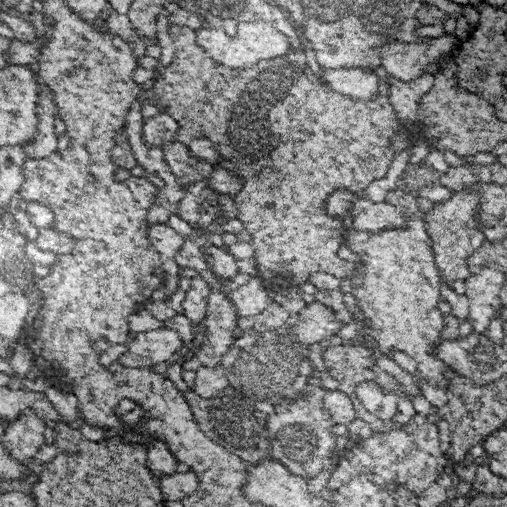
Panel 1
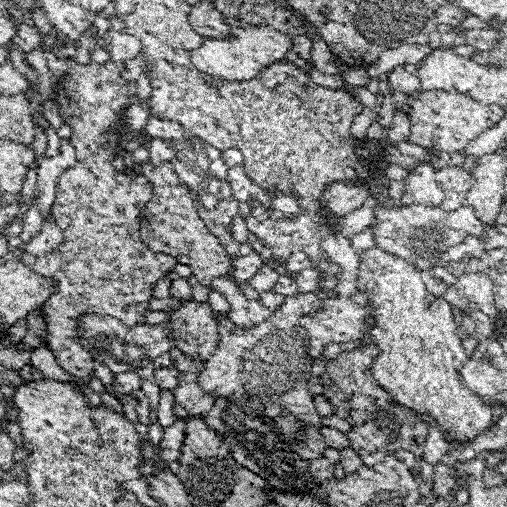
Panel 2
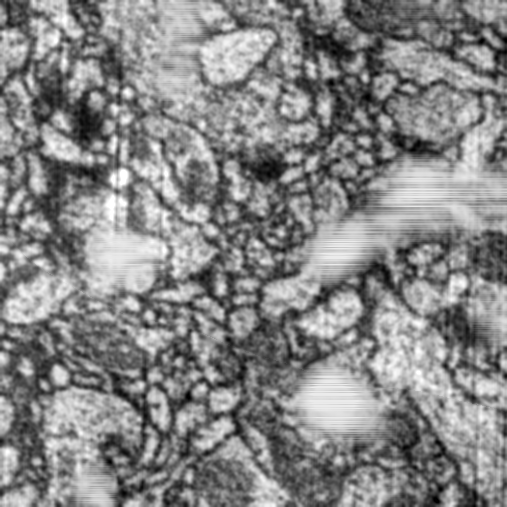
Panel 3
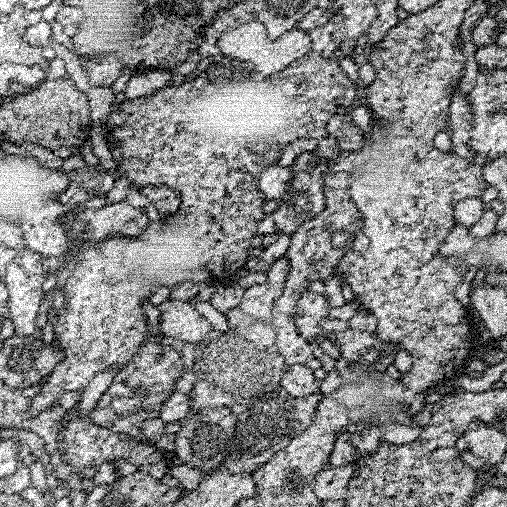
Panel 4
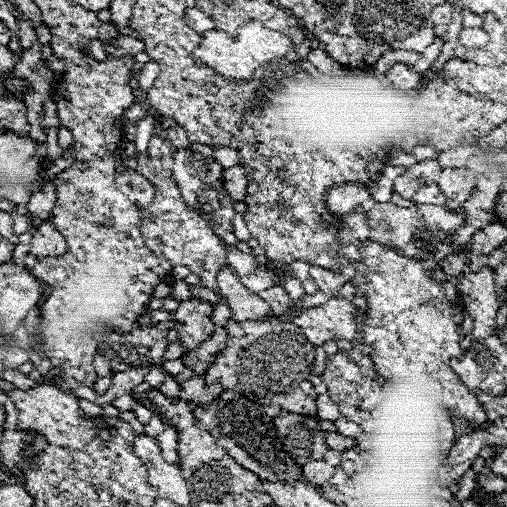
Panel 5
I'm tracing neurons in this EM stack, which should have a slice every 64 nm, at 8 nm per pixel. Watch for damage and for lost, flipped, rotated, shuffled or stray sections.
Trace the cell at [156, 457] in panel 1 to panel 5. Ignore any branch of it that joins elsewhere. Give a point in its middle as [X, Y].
[168, 443]

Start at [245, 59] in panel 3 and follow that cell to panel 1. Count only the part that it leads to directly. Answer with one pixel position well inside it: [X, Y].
[255, 41]

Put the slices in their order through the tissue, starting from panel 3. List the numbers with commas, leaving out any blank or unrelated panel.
3, 2, 5, 4, 1

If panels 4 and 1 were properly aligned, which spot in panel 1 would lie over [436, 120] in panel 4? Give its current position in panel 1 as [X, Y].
[70, 120]

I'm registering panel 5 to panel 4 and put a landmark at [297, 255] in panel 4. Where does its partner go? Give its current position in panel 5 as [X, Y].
[209, 255]

